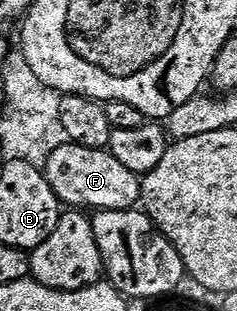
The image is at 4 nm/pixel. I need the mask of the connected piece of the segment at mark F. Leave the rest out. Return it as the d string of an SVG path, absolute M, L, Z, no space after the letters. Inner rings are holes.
M66 141L49 154L43 165L45 179L51 184L55 196L69 208L81 212L98 210L132 210L141 201L141 178L126 165L119 164L108 149L81 147Z

